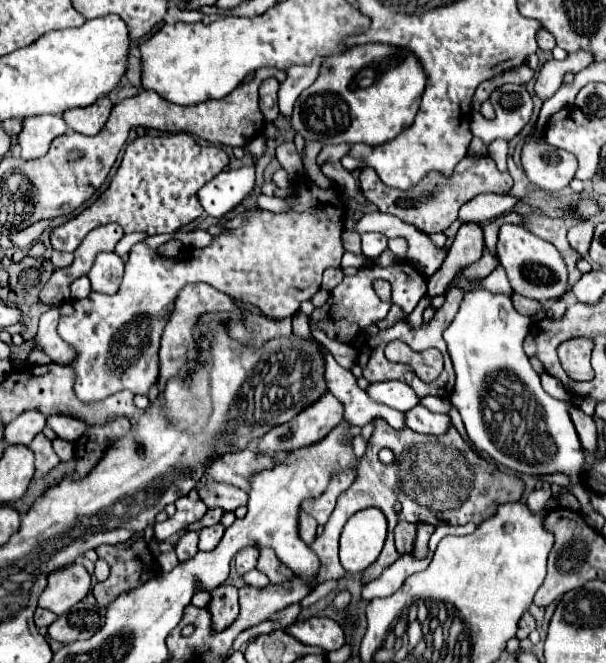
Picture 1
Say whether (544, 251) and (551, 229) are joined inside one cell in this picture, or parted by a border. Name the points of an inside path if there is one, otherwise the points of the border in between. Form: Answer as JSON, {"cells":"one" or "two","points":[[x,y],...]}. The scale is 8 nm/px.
{"cells":"two","points":[[521,224],[533,234],[539,236],[539,238],[544,238],[547,242],[551,242],[559,250],[564,261],[567,263],[569,283]]}

